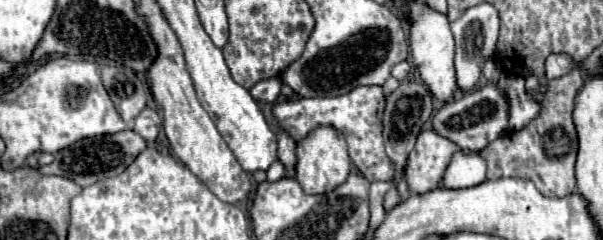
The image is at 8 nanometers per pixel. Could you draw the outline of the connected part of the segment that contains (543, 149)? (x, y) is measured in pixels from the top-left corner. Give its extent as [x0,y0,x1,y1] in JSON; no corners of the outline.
[480,71,582,197]

